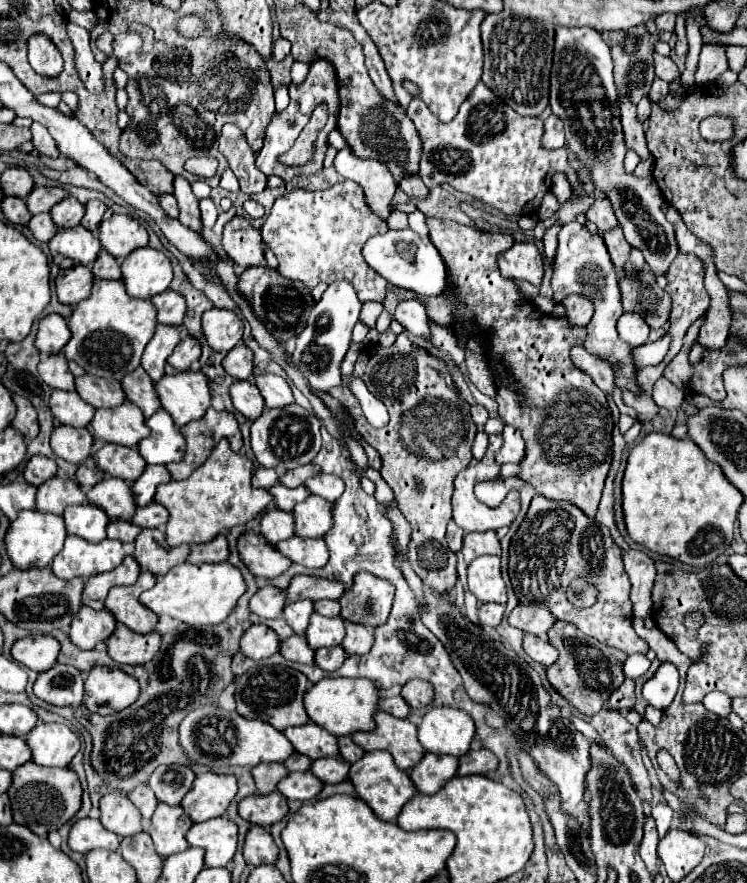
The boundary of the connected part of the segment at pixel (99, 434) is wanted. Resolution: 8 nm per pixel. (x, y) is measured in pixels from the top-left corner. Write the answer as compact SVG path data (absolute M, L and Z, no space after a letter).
M123 402L121 406L109 410L95 410L91 430L95 438L123 446L137 446L151 434L143 412L133 402Z

